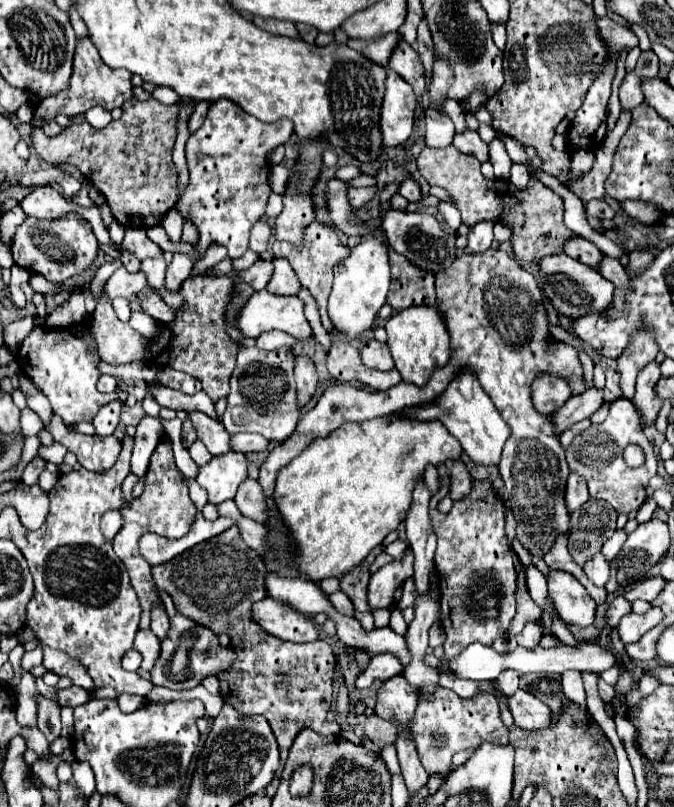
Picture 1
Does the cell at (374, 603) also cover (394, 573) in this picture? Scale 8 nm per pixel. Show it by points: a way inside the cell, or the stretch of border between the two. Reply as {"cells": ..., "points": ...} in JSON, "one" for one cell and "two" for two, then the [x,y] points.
{"cells":"one","points":[[383,587]]}

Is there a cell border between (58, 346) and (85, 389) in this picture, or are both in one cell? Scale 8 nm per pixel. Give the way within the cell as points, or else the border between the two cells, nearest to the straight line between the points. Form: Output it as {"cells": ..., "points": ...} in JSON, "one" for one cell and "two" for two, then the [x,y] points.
{"cells":"one","points":[[70,368]]}

